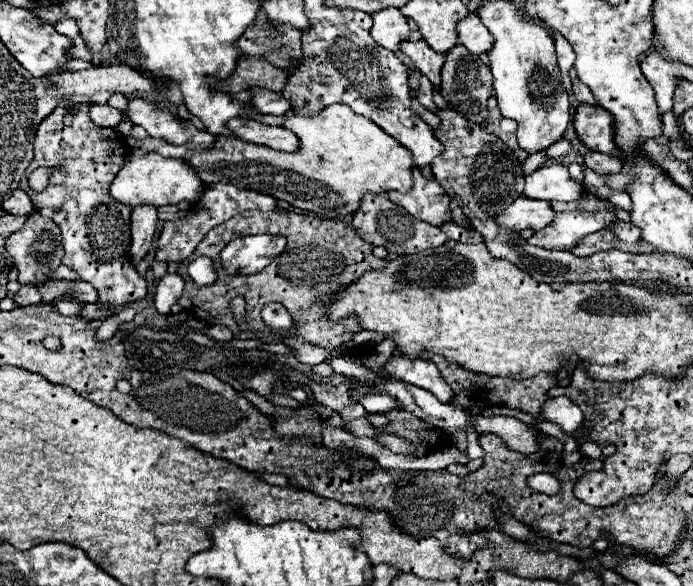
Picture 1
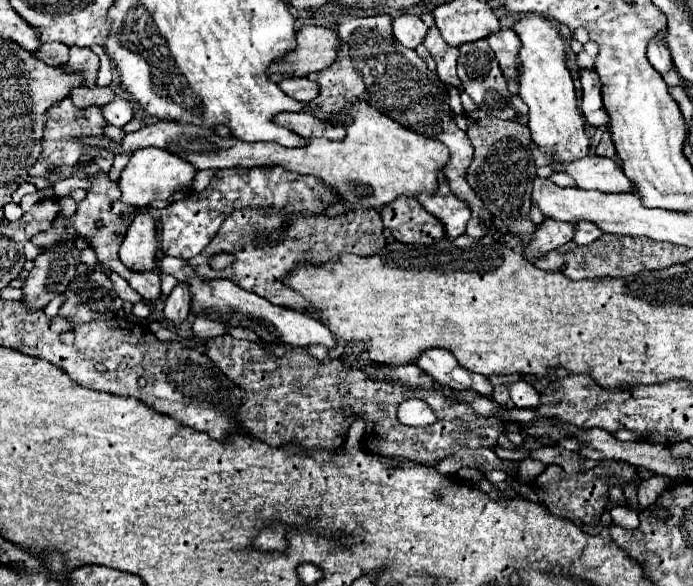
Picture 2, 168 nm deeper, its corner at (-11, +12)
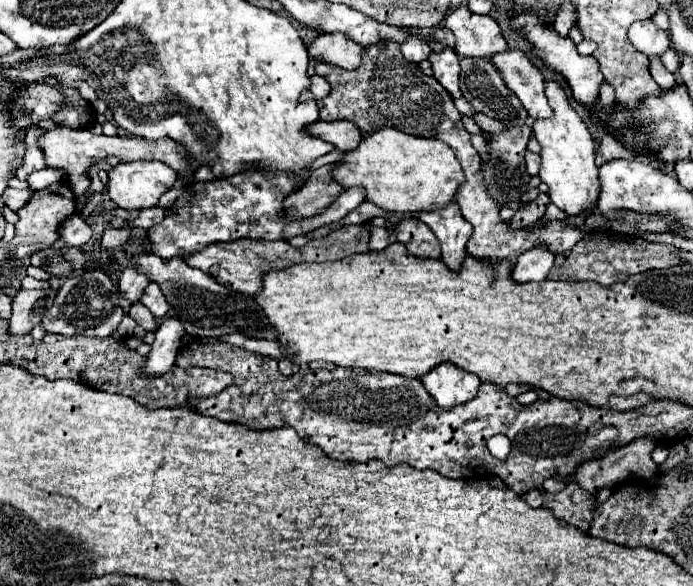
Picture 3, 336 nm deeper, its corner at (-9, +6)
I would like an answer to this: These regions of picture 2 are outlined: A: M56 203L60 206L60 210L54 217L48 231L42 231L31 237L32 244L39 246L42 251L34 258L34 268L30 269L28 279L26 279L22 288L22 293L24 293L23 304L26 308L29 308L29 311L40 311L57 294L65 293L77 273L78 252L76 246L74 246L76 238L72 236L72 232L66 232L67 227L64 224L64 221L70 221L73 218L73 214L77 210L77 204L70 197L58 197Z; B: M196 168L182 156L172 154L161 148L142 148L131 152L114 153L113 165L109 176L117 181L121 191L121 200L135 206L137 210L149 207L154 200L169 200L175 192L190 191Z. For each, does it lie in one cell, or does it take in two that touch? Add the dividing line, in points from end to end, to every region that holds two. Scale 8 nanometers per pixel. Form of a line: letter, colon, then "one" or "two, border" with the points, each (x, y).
A: one
B: two, border (132, 153), (119, 173), (117, 180)

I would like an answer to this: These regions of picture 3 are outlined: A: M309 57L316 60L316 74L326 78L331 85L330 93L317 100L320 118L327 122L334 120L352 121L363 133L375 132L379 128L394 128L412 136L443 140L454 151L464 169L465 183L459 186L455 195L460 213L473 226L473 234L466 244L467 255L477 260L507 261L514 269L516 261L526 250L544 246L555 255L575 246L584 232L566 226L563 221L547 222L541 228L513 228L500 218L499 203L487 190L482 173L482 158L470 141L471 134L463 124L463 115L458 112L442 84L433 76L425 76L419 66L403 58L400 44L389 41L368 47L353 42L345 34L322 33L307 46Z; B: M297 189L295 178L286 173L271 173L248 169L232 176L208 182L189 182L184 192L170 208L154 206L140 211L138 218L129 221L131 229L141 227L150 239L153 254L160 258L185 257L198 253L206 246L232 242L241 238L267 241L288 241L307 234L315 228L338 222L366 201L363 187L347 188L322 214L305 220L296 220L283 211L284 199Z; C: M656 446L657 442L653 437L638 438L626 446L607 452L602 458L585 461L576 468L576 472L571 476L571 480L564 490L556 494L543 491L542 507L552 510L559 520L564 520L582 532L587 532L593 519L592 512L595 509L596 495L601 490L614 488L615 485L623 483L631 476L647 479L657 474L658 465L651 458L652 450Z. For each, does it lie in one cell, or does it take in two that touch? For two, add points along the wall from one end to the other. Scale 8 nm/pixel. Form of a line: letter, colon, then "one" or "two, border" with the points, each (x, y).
A: two, border (364, 46), (361, 62), (358, 67), (353, 69), (343, 69), (328, 62), (317, 61)
B: two, border (165, 208), (163, 218), (145, 232)
C: two, border (571, 480), (575, 480), (584, 489), (595, 495)

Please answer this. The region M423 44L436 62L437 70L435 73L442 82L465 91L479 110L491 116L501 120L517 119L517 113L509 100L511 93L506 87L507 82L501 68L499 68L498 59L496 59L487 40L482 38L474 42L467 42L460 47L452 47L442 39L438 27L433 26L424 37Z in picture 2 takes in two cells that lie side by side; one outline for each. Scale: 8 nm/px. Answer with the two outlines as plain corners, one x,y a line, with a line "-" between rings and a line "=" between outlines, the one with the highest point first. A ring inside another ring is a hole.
433,26
423,40
431,57
437,65
436,75
445,82
446,85
461,87
461,80
457,76
457,58
459,56
459,47
452,47
446,44
442,39
437,26
=
484,38
467,42
459,47
457,58
457,76
461,80
460,90
463,90
472,98
479,110
501,120
516,120
517,113
510,103
511,93
506,87
507,82
499,68
498,59

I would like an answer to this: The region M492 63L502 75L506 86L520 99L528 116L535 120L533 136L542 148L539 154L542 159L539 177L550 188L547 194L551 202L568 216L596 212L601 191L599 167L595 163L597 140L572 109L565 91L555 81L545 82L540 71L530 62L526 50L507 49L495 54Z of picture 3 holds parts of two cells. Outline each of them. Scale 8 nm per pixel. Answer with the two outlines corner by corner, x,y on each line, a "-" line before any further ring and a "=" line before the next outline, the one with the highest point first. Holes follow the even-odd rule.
507,49
495,54
492,63
506,86
520,99
529,117
532,116
535,121
551,118
553,110
545,96
545,80
530,62
526,50
=
555,81
545,82
545,96
553,110
551,118
539,119
534,122
533,136
540,143
541,165
539,177
547,184
551,202
568,216
584,215
584,212
596,212
601,191
599,167
595,163
597,140
593,138
581,120
562,87

